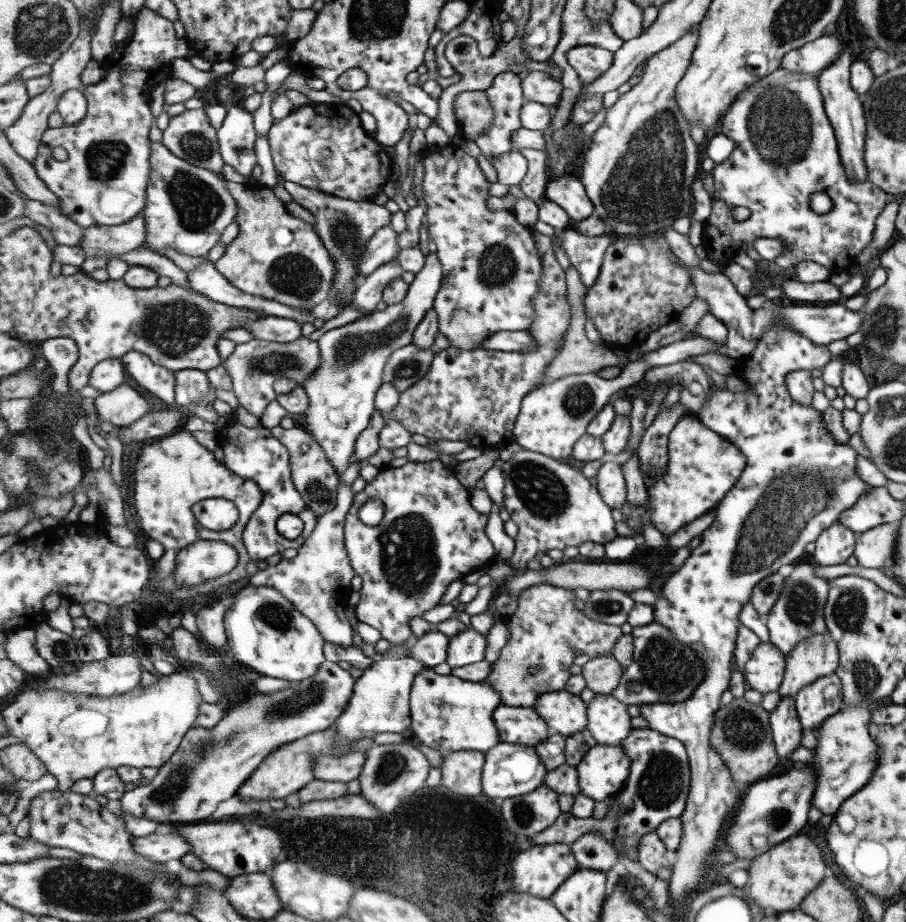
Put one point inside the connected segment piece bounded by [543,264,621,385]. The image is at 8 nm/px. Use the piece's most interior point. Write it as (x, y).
(579, 355)

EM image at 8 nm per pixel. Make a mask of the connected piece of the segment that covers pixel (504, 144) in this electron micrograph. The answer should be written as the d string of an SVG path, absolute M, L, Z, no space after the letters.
M512 71L498 74L493 84L486 90L488 99L491 101L494 110L494 119L491 126L476 138L476 143L482 148L487 160L491 163L502 157L502 154L515 150L511 137L515 130L522 127L521 111L526 103L522 87L523 77Z

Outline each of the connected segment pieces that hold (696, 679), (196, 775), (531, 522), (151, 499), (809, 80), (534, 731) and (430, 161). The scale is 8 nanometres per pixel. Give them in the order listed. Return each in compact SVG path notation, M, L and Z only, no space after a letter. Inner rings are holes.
M653 620L633 629L634 663L623 672L620 685L612 692L625 704L673 704L690 699L697 687L705 681L706 668L702 658L681 643L675 635L660 622Z
M325 661L318 673L304 681L297 681L289 687L273 693L247 692L233 709L213 730L193 727L184 736L180 748L165 763L152 781L138 783L135 789L127 791L120 804L123 812L130 812L137 818L145 818L163 824L185 824L210 821L210 816L221 802L231 800L240 792L240 787L260 767L260 764L275 749L299 741L313 733L320 733L334 726L348 708L356 679L333 661Z
M522 449L503 463L503 474L506 480L505 510L519 528L515 537L516 551L511 558L512 567L525 569L539 552L565 550L571 546L580 546L584 542L607 545L619 536L613 510L599 494L598 486L593 486L583 471L579 472L573 466L565 464L565 460L553 460L540 452Z
M184 429L181 430L180 433L173 433L162 439L148 442L139 452L136 462L135 478L135 507L137 516L141 522L141 528L149 538L159 541L165 549L165 554L157 562L152 563L150 583L146 586L146 590L144 590L142 597L138 601L139 604L145 607L146 614L144 614L144 617L147 620L138 625L140 629L144 624L150 623L150 621L156 620L157 618L170 615L172 612L178 611L179 608L182 608L182 610L187 608L187 606L183 606L183 604L173 603L172 600L175 600L175 598L181 600L181 602L187 602L187 600L191 600L191 598L209 596L209 594L213 594L213 592L217 592L217 590L221 590L221 588L225 588L225 586L231 586L231 584L241 582L241 580L247 578L247 570L245 570L245 568L247 568L247 564L249 564L249 560L252 560L252 558L244 543L244 532L250 518L260 509L261 504L264 502L264 491L261 490L261 487L254 480L245 480L242 476L235 474L225 463L221 465L219 460L215 458L213 451L207 450L205 446L201 446L201 444L197 442L197 438L195 438L191 432ZM211 498L227 498L227 500L231 500L231 502L237 506L240 512L240 519L235 528L217 532L216 530L205 528L205 526L197 520L197 516L194 514L195 504ZM198 540L220 540L221 542L226 542L239 551L240 559L239 564L231 572L228 572L226 575L221 575L219 579L211 579L210 581L190 589L189 587L182 587L180 582L178 585L175 572L178 566L177 560L180 552L191 544L195 544Z
M777 68L773 73L763 77L757 82L753 82L752 86L742 90L741 98L737 98L737 102L733 101L733 106L729 106L728 112L725 114L722 120L722 133L729 136L734 142L734 149L729 153L729 158L725 160L725 163L716 165L711 172L713 177L716 198L711 202L712 211L709 217L705 220L704 225L704 243L701 244L707 252L707 256L718 262L721 266L729 262L732 256L737 251L744 251L745 246L751 246L752 242L756 238L778 238L786 244L788 248L785 254L777 256L774 262L779 265L779 268L791 268L796 263L803 260L810 260L816 262L821 266L824 266L831 273L852 271L857 266L857 257L862 250L866 247L866 244L871 242L873 238L873 229L875 226L875 219L877 215L883 210L883 207L888 203L890 197L886 192L883 192L878 186L871 184L869 181L863 181L860 183L850 183L848 176L846 175L841 162L839 162L837 143L834 137L833 129L830 122L824 113L822 105L822 96L818 91L816 83L816 77L813 73L801 73L791 72L789 70L783 70ZM812 192L825 192L831 200L831 208L827 214L817 214L809 207L809 194ZM734 206L743 206L747 208L750 214L749 217L743 221L733 221L730 215L730 208Z
M500 703L495 719L502 742L534 747L553 734L548 722L533 707Z
M448 144L440 150L431 150L423 160L424 177L422 178L422 194L424 200L428 204L426 212L426 226L430 238L436 243L437 256L440 258L444 266L445 278L441 285L441 290L437 293L434 309L438 313L440 332L447 336L449 342L454 347L459 347L461 350L483 349L482 342L492 337L499 331L527 331L534 321L536 308L534 307L534 298L537 293L540 293L540 280L544 277L544 262L538 251L535 232L531 232L530 228L525 228L524 223L519 224L511 212L493 212L487 208L487 201L491 197L491 182L487 180L487 176L483 174L477 158L467 154L460 146Z

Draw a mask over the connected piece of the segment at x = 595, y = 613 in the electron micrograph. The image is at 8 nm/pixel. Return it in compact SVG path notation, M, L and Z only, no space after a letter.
M592 590L590 597L584 601L582 613L593 620L621 626L625 624L633 606L635 606L635 600L625 591Z

